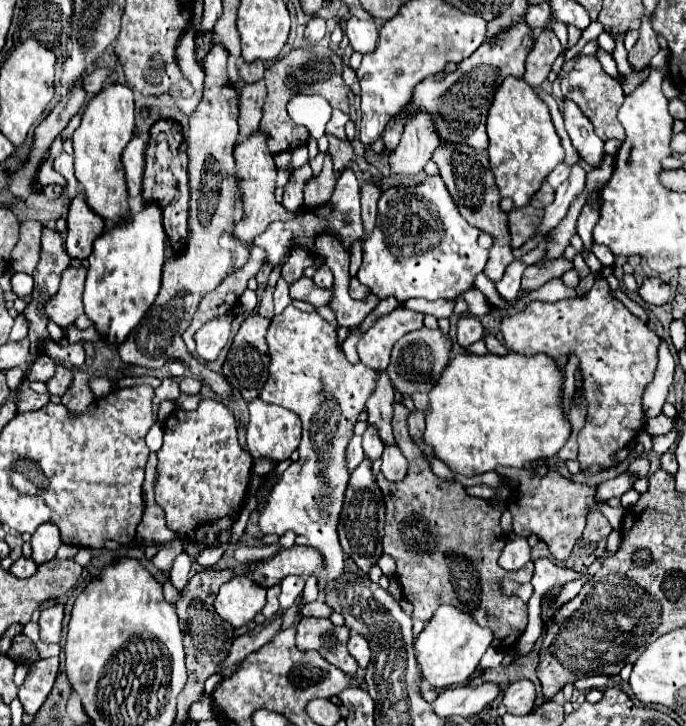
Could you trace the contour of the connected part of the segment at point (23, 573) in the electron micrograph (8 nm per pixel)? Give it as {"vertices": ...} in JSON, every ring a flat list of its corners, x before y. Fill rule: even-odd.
{"vertices":[[20,557,18,561,12,563,10,573,16,575,16,577,32,577,32,575,36,573,36,569,38,569,38,565,36,565,32,559,24,559,24,557]]}

